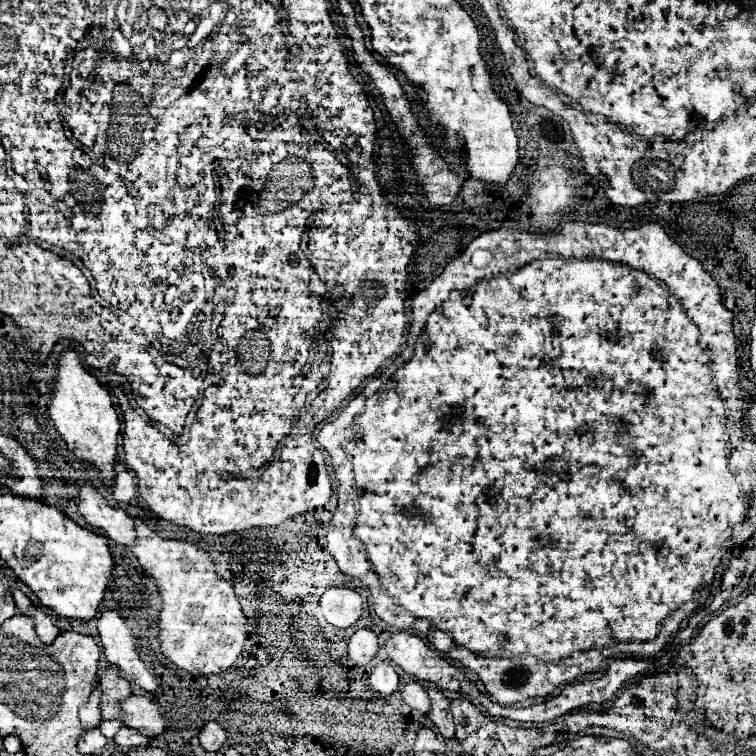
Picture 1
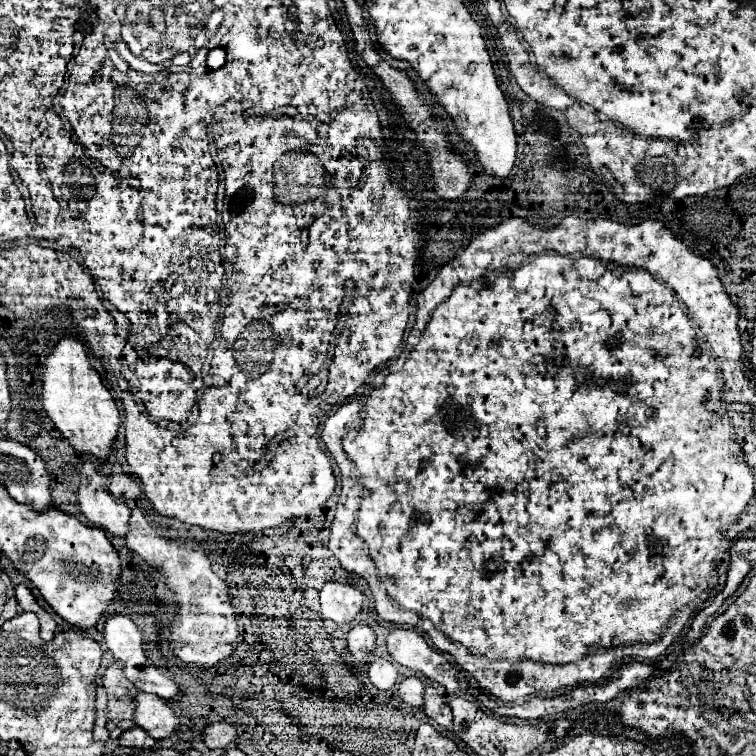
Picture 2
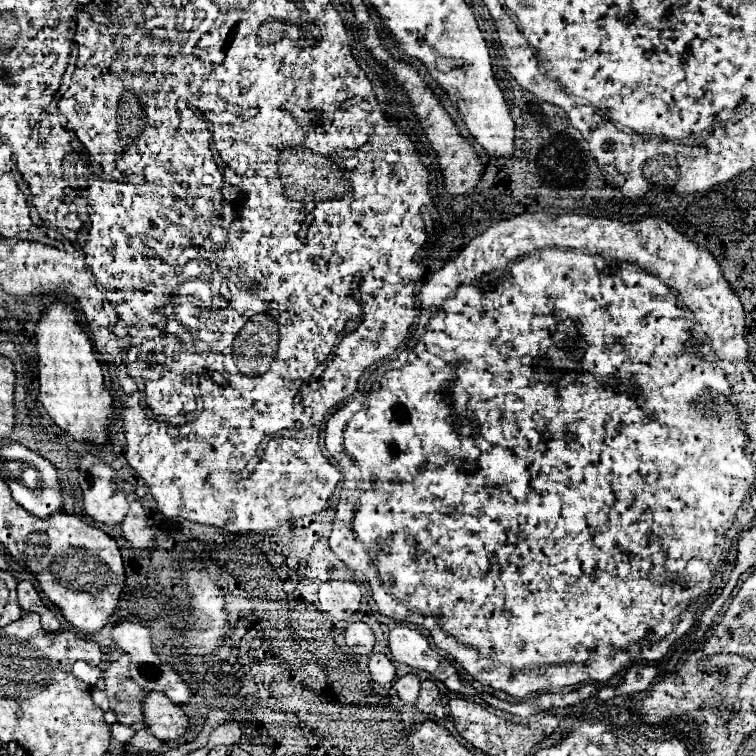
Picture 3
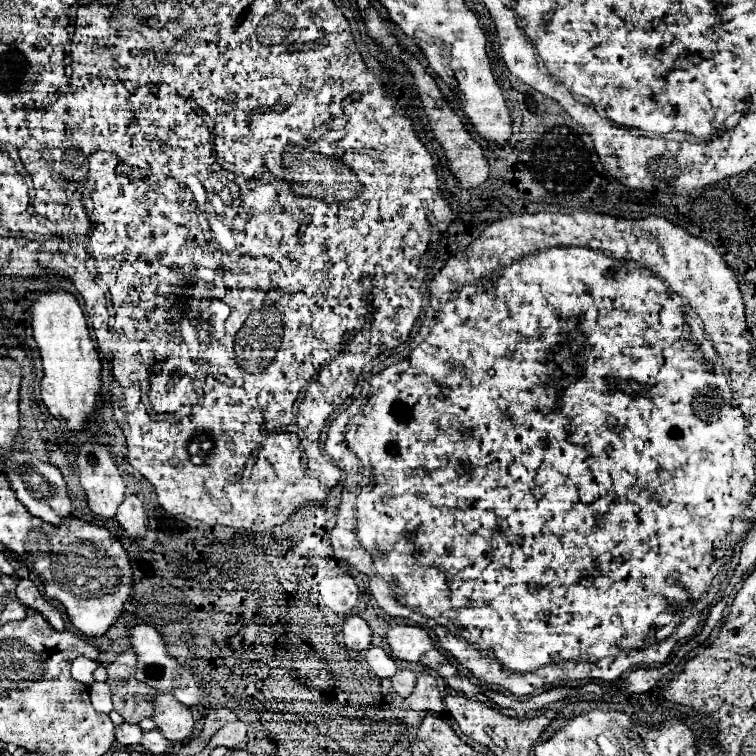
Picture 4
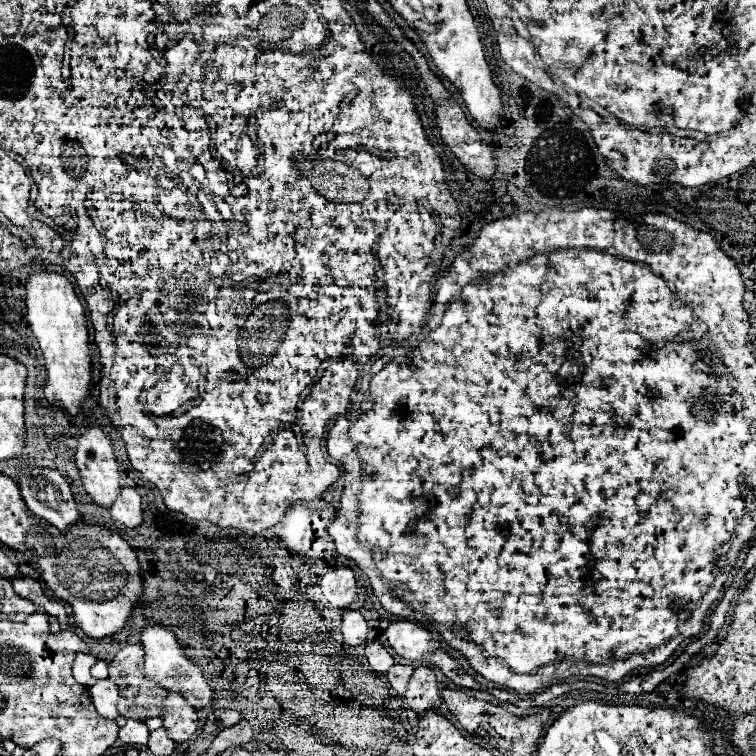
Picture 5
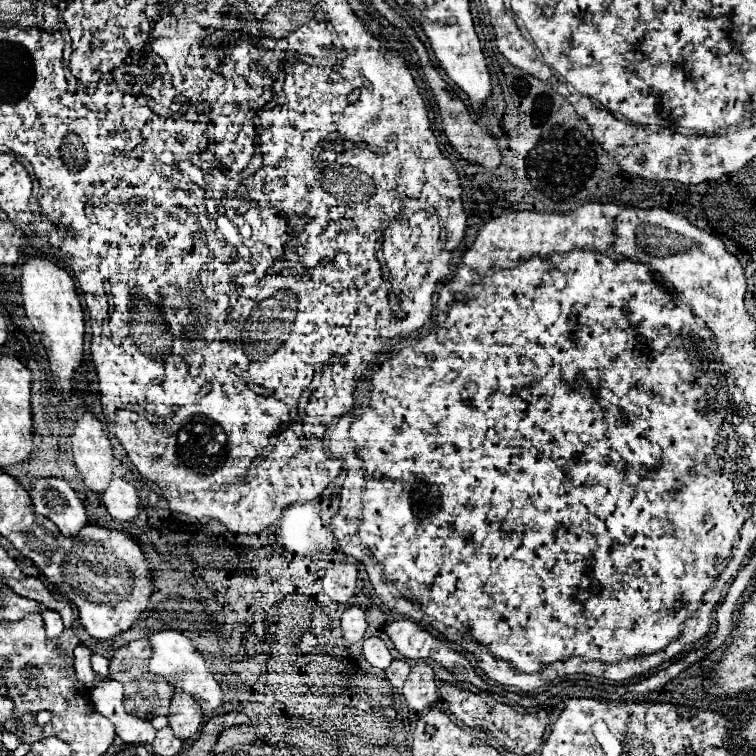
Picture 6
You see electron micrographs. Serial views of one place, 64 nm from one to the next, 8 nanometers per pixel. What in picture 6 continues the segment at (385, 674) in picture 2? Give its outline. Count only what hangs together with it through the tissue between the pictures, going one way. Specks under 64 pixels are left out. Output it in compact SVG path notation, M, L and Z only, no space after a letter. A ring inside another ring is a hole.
M372 636L372 638L366 638L364 642L362 642L362 650L364 650L364 657L373 667L376 668L388 668L392 663L392 656L390 650L388 650L388 646L380 640L380 638L376 638L376 636Z

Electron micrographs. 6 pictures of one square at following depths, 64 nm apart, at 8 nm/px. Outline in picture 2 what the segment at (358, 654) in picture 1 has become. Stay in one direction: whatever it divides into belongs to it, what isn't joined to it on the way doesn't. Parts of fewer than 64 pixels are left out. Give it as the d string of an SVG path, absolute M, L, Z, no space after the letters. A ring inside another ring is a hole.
M356 624L350 628L348 636L348 650L356 656L356 658L366 658L374 646L376 646L376 636L374 636L374 630L370 626L362 626L362 624Z

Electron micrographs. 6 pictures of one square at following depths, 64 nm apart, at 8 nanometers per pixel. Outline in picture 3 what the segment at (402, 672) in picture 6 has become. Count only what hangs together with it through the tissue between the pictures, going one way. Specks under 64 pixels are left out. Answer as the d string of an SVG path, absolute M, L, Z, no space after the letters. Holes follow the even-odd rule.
M404 674L396 680L394 688L406 704L414 704L416 696L418 696L418 688L420 688L420 678L416 674Z

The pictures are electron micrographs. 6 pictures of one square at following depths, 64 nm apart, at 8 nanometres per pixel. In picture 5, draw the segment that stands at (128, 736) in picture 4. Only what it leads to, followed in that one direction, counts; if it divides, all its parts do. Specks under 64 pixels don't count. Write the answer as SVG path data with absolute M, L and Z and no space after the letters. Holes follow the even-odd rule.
M126 718L126 724L119 729L118 738L124 744L146 746L150 730L143 721L130 720Z

